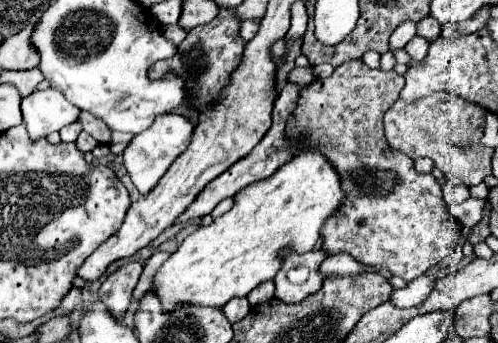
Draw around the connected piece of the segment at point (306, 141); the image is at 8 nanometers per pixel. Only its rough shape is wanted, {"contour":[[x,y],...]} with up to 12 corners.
{"contour":[[348,60],[288,134],[346,190],[322,250],[412,282],[454,250],[440,182],[386,142],[402,74]]}

